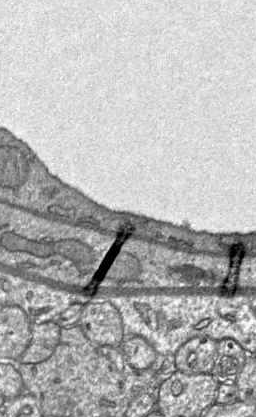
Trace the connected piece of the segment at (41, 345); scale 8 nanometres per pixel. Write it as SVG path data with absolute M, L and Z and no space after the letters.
M54 321L31 323L30 342L17 362L39 363L48 359L59 343L60 329Z

